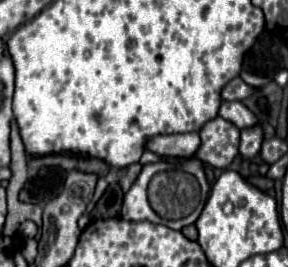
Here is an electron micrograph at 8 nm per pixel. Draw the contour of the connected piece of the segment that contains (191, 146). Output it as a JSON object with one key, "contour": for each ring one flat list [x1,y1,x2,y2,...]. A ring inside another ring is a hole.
{"contour":[[184,132,184,134,166,134,166,136,154,136,146,140,144,148,160,154,160,156,192,156,196,148,200,146,198,132]]}

